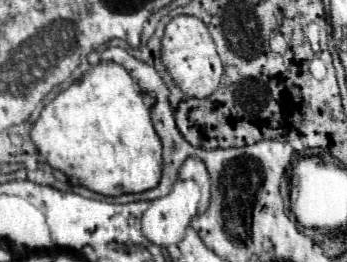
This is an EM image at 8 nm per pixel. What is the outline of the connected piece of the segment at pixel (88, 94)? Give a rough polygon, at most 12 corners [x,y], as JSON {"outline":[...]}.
{"outline":[[100,61],[30,137],[106,197],[148,191],[162,143],[128,71]]}

